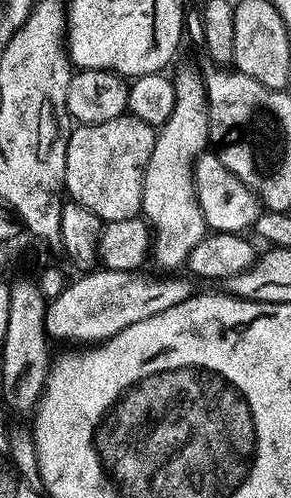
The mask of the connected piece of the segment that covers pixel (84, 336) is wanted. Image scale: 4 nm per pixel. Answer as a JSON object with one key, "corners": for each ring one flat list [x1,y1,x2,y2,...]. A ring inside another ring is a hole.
{"corners":[[95,268,83,273,74,283,70,282,58,298,53,299,46,307,46,333,54,338,80,338,84,344,94,344,120,333,124,328,136,324,140,320,148,320,148,316,156,316,164,312,164,308,172,308,192,296,191,279,174,278,178,276,162,276,153,278,147,272,133,270,108,270]]}

